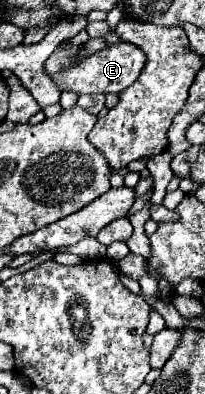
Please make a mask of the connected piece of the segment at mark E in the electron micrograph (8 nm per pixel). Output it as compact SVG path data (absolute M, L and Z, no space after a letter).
M62 41L58 45L58 49L46 59L44 69L52 77L54 85L60 91L72 91L78 95L84 95L84 93L120 93L138 79L140 71L144 69L144 63L146 63L144 51L132 43L126 43L126 41L108 45L102 51L90 53L82 59L78 59L78 55L80 55L80 45L72 45L70 41Z

